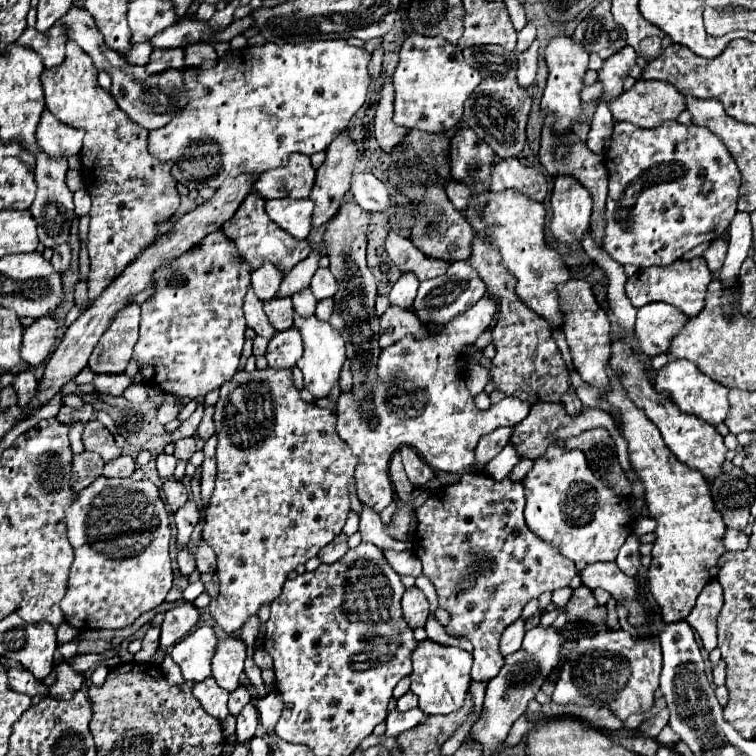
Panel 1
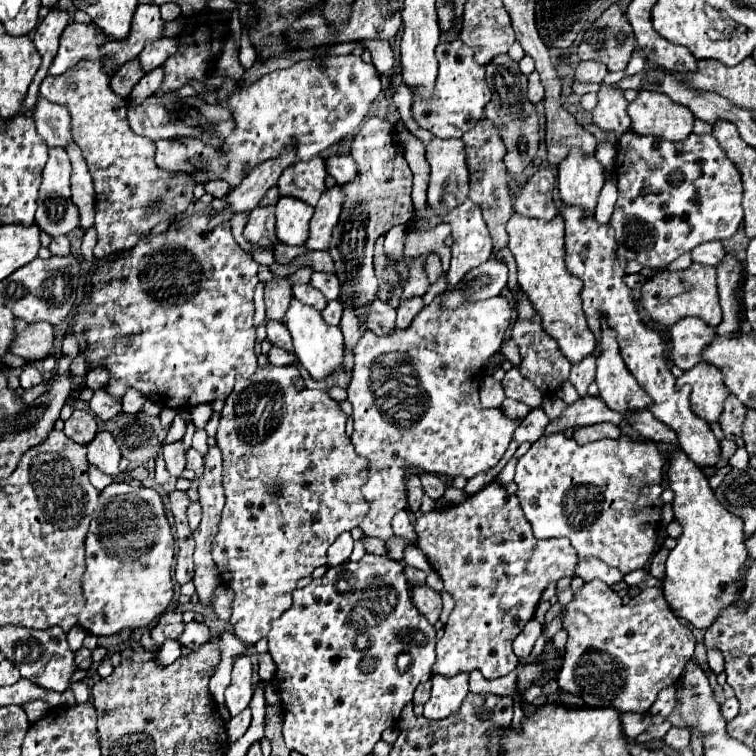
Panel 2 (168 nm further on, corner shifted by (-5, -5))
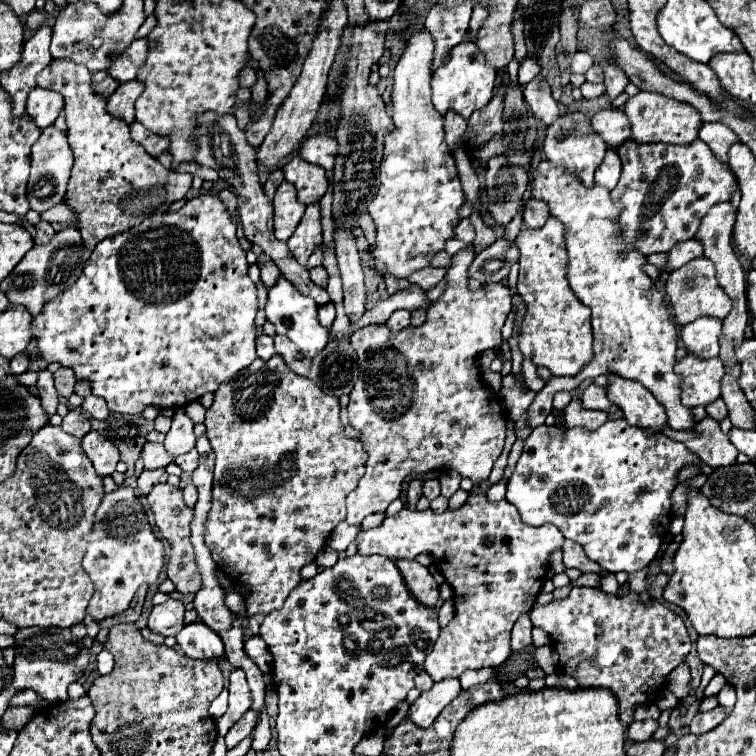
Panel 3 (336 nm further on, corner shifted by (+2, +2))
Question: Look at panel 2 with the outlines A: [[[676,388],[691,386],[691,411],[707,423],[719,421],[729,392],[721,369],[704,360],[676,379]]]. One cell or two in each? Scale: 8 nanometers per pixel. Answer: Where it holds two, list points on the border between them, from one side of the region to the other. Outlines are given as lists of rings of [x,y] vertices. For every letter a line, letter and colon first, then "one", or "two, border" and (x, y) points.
A: one

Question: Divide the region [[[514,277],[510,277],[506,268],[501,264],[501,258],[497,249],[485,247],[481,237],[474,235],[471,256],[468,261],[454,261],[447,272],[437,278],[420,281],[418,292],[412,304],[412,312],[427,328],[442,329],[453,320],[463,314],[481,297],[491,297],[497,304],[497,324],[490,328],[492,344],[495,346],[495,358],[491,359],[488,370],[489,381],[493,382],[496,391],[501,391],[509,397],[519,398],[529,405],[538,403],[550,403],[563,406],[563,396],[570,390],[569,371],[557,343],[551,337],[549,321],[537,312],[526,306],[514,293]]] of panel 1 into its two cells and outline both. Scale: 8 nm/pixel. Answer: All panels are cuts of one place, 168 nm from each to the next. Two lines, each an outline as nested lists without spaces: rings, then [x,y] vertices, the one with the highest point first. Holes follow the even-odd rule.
[[[474,235],[471,256],[468,259],[479,277],[485,283],[486,295],[491,297],[497,304],[497,324],[490,328],[492,344],[495,346],[495,358],[491,359],[491,366],[488,370],[489,381],[493,382],[496,391],[501,391],[509,397],[519,398],[529,405],[538,403],[550,403],[563,406],[563,396],[570,390],[569,371],[557,343],[551,337],[549,321],[537,312],[526,306],[514,293],[514,277],[510,277],[506,268],[501,264],[501,258],[497,249],[485,247],[481,237]]]
[[[454,261],[447,272],[437,278],[420,281],[412,312],[427,328],[442,329],[486,295],[485,283],[468,261]]]

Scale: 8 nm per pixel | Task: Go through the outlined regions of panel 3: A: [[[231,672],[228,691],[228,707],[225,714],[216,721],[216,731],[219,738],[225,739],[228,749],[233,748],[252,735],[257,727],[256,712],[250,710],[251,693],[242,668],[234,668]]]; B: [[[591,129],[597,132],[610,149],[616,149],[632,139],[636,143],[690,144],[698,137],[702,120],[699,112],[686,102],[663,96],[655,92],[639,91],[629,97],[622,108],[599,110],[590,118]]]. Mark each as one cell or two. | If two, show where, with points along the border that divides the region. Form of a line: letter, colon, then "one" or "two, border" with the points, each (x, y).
A: two, border (249, 710), (226, 731), (224, 737)
B: two, border (624, 109), (629, 124), (632, 138)

